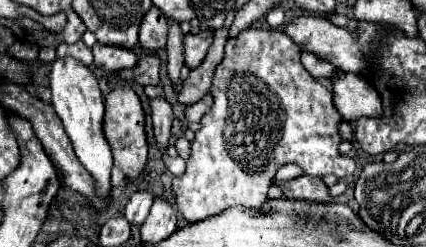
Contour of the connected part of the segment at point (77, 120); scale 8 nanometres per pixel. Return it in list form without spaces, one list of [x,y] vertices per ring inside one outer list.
[[[57,58],[51,66],[51,92],[53,92],[53,108],[59,114],[59,118],[63,120],[63,126],[73,142],[75,154],[81,160],[81,164],[93,174],[95,178],[95,186],[97,186],[97,194],[101,198],[109,196],[111,190],[111,166],[113,166],[113,158],[111,158],[111,148],[103,136],[103,96],[97,84],[97,78],[93,76],[93,72],[83,66],[77,58]]]

